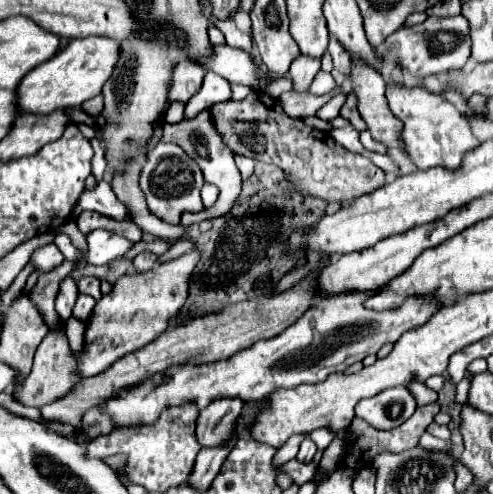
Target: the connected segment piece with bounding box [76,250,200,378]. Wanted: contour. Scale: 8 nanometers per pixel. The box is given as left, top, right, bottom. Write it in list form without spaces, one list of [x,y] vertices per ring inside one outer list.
[[[192,250],[176,260],[162,262],[148,272],[120,276],[112,292],[100,298],[94,308],[94,316],[88,322],[84,332],[84,350],[76,356],[80,376],[86,378],[104,372],[110,364],[114,364],[114,360],[156,340],[166,330],[166,322],[170,322],[170,318],[186,304],[190,272],[194,272],[198,260],[200,252]]]

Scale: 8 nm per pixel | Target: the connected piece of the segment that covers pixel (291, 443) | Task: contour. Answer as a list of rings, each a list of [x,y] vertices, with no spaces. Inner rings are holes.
[[[298,434],[298,436],[292,436],[282,448],[278,448],[278,452],[276,452],[276,456],[274,456],[274,462],[276,464],[286,464],[288,460],[292,460],[292,458],[296,458],[296,454],[298,454],[298,448],[300,448],[300,442],[304,440],[306,436],[304,434]]]

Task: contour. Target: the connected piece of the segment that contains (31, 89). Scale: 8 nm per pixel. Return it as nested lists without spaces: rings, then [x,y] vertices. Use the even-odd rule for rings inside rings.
[[[90,36],[90,38],[76,38],[70,40],[54,58],[46,64],[34,68],[18,86],[18,106],[24,114],[38,114],[38,112],[54,112],[58,108],[80,108],[84,100],[90,100],[102,92],[102,86],[114,72],[120,56],[120,42],[106,36]]]

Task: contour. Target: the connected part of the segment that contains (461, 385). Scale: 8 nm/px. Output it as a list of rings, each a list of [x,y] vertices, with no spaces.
[[[464,377],[456,385],[456,396],[455,396],[454,403],[457,404],[465,403],[469,388],[470,388],[470,377]]]

